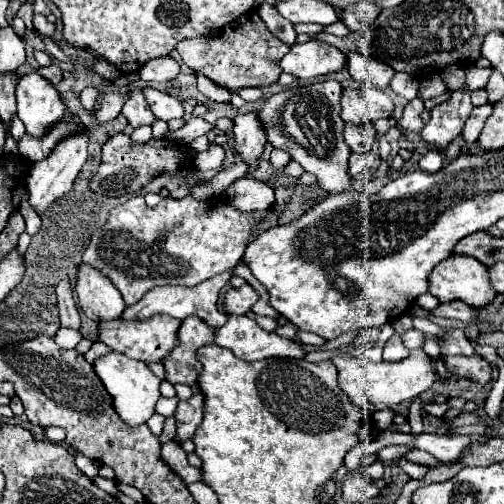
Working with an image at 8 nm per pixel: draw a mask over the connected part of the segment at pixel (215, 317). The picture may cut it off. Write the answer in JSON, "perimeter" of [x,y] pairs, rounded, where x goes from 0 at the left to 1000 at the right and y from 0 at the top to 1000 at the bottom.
{"perimeter":[[[444,540],[444,544],[437,544],[437,548],[429,548],[429,552],[417,552],[413,560],[401,560],[401,563],[393,563],[393,567],[385,567],[385,571],[325,567],[325,571],[298,575],[278,599],[254,607],[254,611],[246,615],[246,623],[242,623],[238,635],[294,635],[294,631],[302,631],[306,623],[333,623],[333,627],[345,627],[345,631],[353,631],[353,635],[365,635],[365,631],[389,623],[389,627],[397,627],[405,639],[413,639],[417,647],[437,651],[437,647],[448,643],[448,639],[444,639],[448,631],[444,631],[444,623],[433,619],[429,599],[433,599],[437,575],[452,563],[456,548],[460,548],[460,540]]]}

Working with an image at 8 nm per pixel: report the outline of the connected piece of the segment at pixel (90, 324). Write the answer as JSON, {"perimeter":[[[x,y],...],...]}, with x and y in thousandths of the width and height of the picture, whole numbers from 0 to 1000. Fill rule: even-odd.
{"perimeter":[[[157,615],[157,623],[161,631],[161,647],[157,657],[167,671],[179,673],[185,679],[192,677],[192,641],[179,635],[161,615]]]}

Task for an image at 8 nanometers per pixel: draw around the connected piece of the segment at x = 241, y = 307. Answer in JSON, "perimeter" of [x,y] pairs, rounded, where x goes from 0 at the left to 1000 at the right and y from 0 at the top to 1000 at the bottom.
{"perimeter":[[[484,563],[480,571],[452,571],[444,587],[444,607],[456,623],[488,623],[512,595],[516,583],[496,563]]]}

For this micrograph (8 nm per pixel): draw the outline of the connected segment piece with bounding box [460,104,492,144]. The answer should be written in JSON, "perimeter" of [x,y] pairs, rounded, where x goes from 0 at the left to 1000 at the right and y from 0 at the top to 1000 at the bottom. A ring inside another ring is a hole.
{"perimeter":[[[960,206],[960,210],[940,214],[937,226],[933,226],[933,234],[929,234],[929,242],[925,242],[925,250],[921,250],[921,258],[917,258],[917,270],[913,270],[917,282],[925,282],[925,286],[944,282],[948,266],[960,254],[960,242],[964,242],[964,234],[972,226],[976,226],[976,206]]]}

